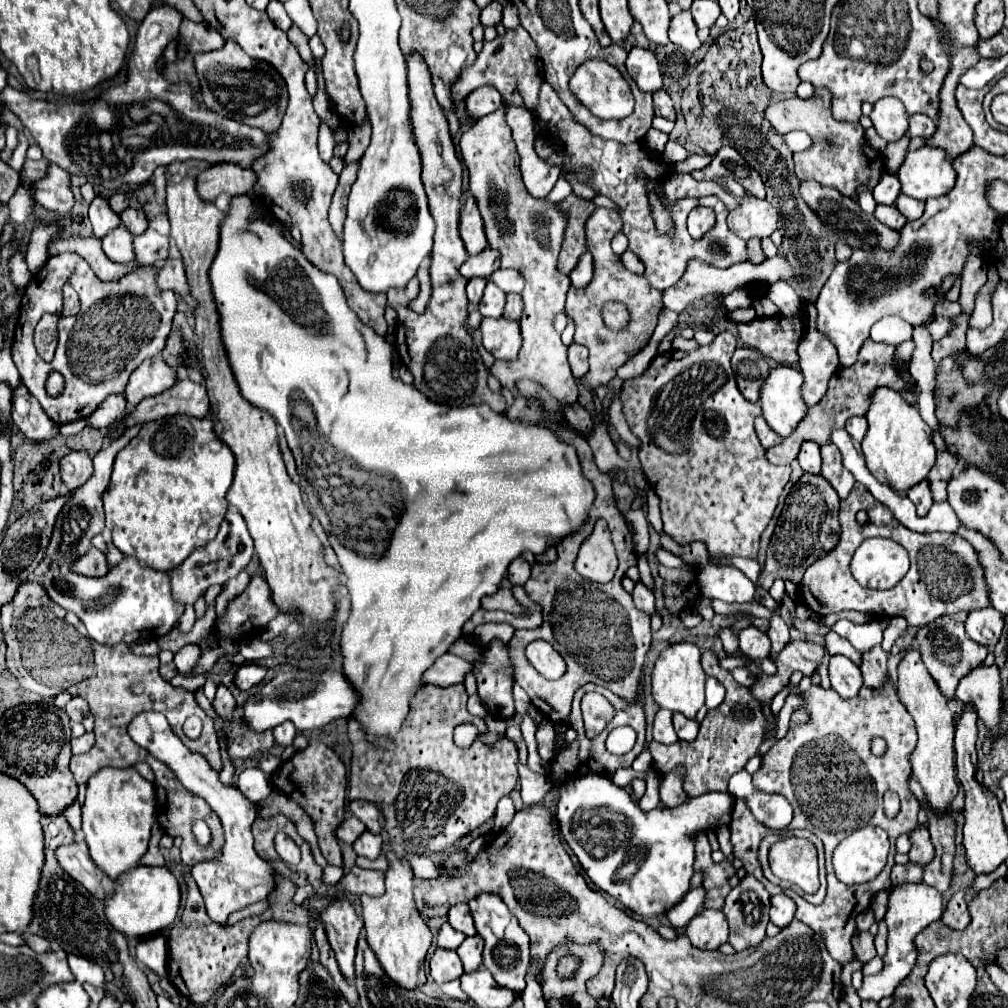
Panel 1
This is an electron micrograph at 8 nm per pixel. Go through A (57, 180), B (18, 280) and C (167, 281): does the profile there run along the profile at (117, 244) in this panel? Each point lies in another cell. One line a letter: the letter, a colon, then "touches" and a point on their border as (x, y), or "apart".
A: apart
B: apart
C: apart

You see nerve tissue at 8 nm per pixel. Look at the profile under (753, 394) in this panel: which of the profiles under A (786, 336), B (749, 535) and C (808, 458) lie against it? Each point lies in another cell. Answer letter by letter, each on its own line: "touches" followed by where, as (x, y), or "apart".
A: touches (757, 350)
B: touches (735, 379)
C: apart

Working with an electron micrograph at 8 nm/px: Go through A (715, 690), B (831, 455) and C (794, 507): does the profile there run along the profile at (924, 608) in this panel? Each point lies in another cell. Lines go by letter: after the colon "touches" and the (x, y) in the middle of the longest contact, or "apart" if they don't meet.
A: apart
B: touches (849, 492)
C: touches (832, 548)

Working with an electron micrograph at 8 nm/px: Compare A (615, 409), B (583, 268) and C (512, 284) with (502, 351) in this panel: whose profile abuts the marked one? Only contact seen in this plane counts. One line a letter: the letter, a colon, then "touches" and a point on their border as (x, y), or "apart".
A: apart
B: apart
C: apart

